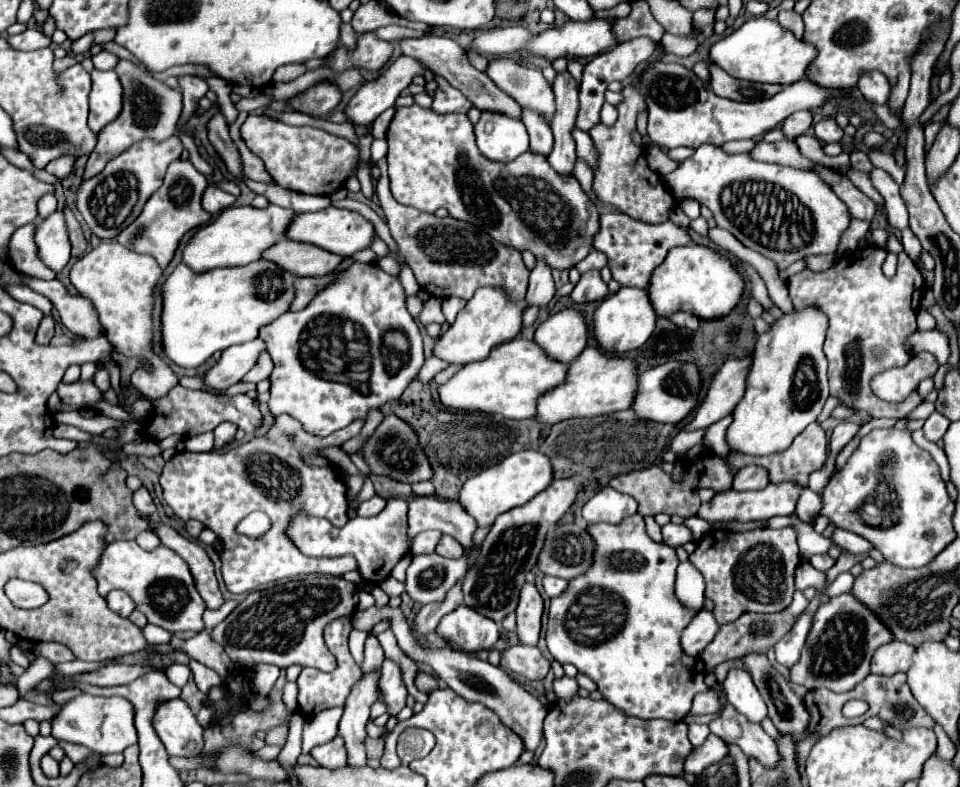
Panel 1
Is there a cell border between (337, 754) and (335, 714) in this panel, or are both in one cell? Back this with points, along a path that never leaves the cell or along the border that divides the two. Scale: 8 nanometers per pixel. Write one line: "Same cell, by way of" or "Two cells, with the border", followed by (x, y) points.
Two cells, with the border (310, 754), (310, 752), (315, 747), (318, 747), (319, 745), (325, 743), (329, 743), (329, 741), (331, 741), (331, 739), (334, 739), (338, 734)

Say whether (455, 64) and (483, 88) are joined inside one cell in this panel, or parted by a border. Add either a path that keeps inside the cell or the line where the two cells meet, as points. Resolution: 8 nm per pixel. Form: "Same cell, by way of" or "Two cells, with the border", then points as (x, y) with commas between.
Same cell, by way of (469, 75)

